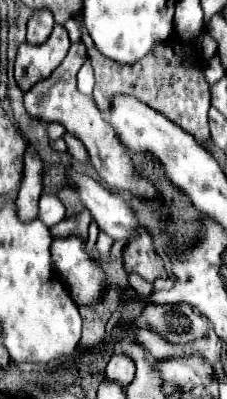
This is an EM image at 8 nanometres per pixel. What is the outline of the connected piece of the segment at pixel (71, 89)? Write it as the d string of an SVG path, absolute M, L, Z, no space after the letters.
M74 43L70 47L64 63L52 73L52 77L44 79L42 83L34 85L28 93L24 93L24 107L26 107L28 115L36 117L36 119L42 119L46 123L50 123L50 121L62 123L68 133L78 137L84 143L84 147L88 149L88 157L90 157L90 163L94 167L94 171L106 181L110 191L116 191L116 193L126 191L126 193L132 193L132 195L136 195L140 199L146 199L146 201L148 199L164 201L164 197L158 195L156 189L146 179L142 179L142 175L138 173L138 169L132 163L130 153L126 151L126 147L116 137L112 125L102 119L94 99L82 95L76 89L76 73L84 65L84 61L86 61L84 43Z

